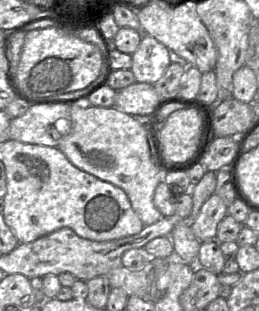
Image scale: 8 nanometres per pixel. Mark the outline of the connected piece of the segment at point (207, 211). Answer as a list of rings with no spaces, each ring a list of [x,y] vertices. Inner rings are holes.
[[[215,193],[204,202],[196,219],[190,221],[190,228],[200,242],[216,239],[218,223],[227,215],[227,209],[226,203]]]

